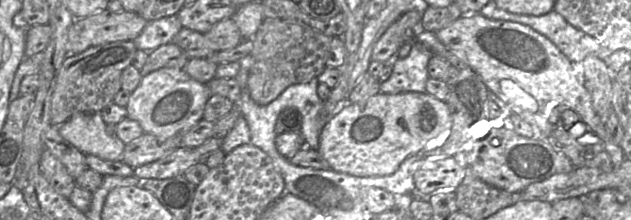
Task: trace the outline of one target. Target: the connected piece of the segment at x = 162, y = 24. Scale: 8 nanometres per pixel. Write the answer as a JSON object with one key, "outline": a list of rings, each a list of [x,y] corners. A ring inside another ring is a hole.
{"outline":[[[177,16],[149,21],[133,43],[137,49],[151,52],[160,46],[172,43],[182,28]]]}

